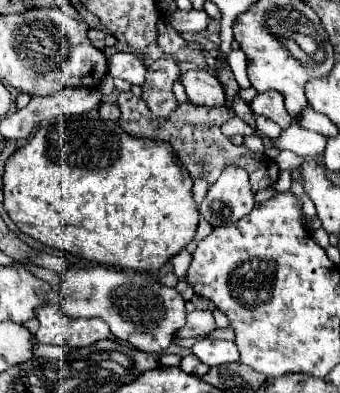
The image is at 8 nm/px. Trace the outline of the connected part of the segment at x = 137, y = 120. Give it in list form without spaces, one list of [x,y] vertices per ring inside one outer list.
[[[121,92],[117,104],[121,108],[119,126],[123,126],[123,130],[131,136],[145,136],[145,138],[169,142],[175,150],[179,164],[189,170],[191,178],[203,178],[209,184],[213,184],[225,166],[239,166],[249,174],[253,192],[273,186],[279,178],[279,166],[267,154],[251,152],[245,146],[235,146],[221,132],[221,126],[235,116],[235,112],[231,108],[225,108],[225,106],[223,108],[203,108],[197,112],[197,108],[191,102],[185,102],[181,106],[177,106],[177,110],[173,110],[173,114],[169,114],[167,118],[155,118],[149,112],[145,102],[129,100],[129,92]]]

